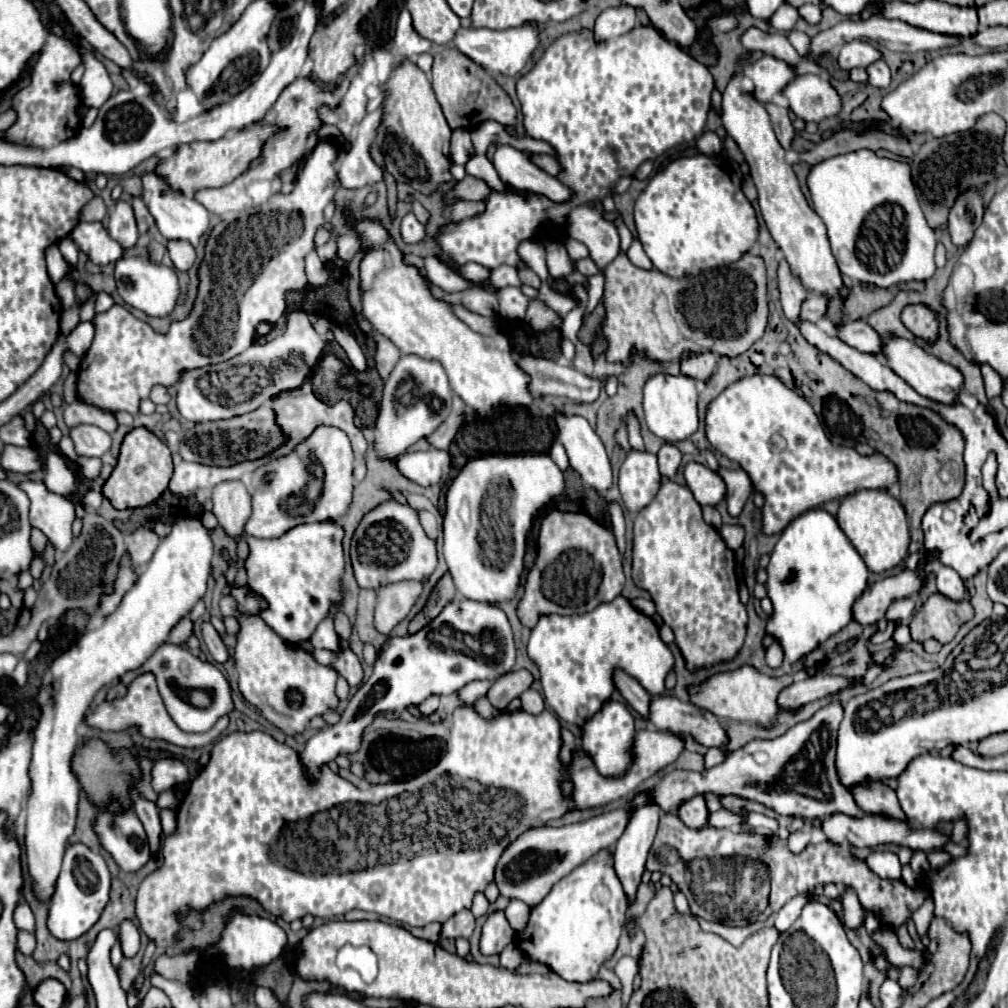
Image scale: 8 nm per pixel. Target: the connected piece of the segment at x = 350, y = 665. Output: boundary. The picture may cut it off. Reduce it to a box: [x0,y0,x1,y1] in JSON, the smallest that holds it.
[333,650,363,686]

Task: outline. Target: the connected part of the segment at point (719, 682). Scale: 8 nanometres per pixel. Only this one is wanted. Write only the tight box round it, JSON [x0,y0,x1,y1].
[691,666,781,728]

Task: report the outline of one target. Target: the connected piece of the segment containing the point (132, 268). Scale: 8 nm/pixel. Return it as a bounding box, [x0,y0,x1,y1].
[115,256,181,318]

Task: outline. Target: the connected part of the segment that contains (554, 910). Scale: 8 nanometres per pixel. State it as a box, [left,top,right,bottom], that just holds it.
[515,850,627,982]

